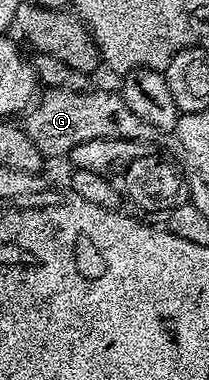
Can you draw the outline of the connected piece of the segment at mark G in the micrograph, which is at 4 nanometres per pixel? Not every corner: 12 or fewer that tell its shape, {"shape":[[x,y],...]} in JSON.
{"shape":[[49,88],[21,127],[47,158],[90,140],[183,152],[118,91]]}

